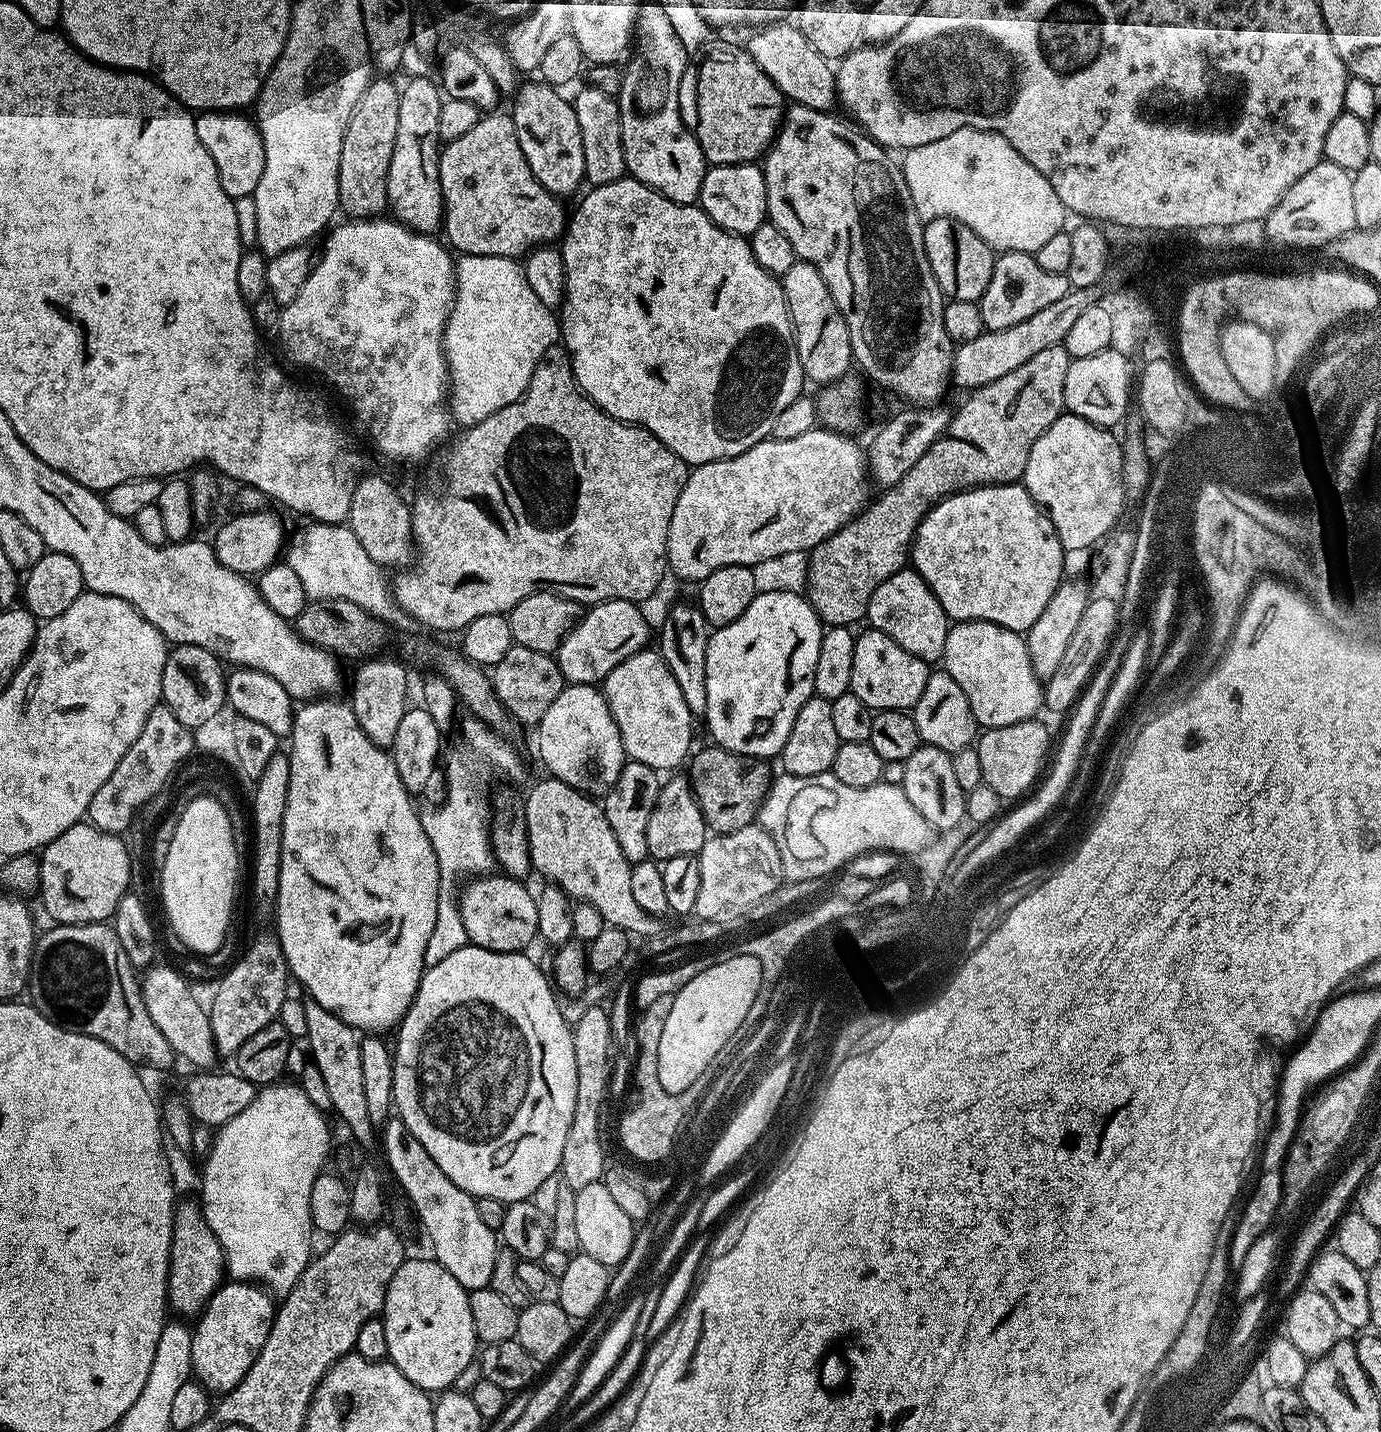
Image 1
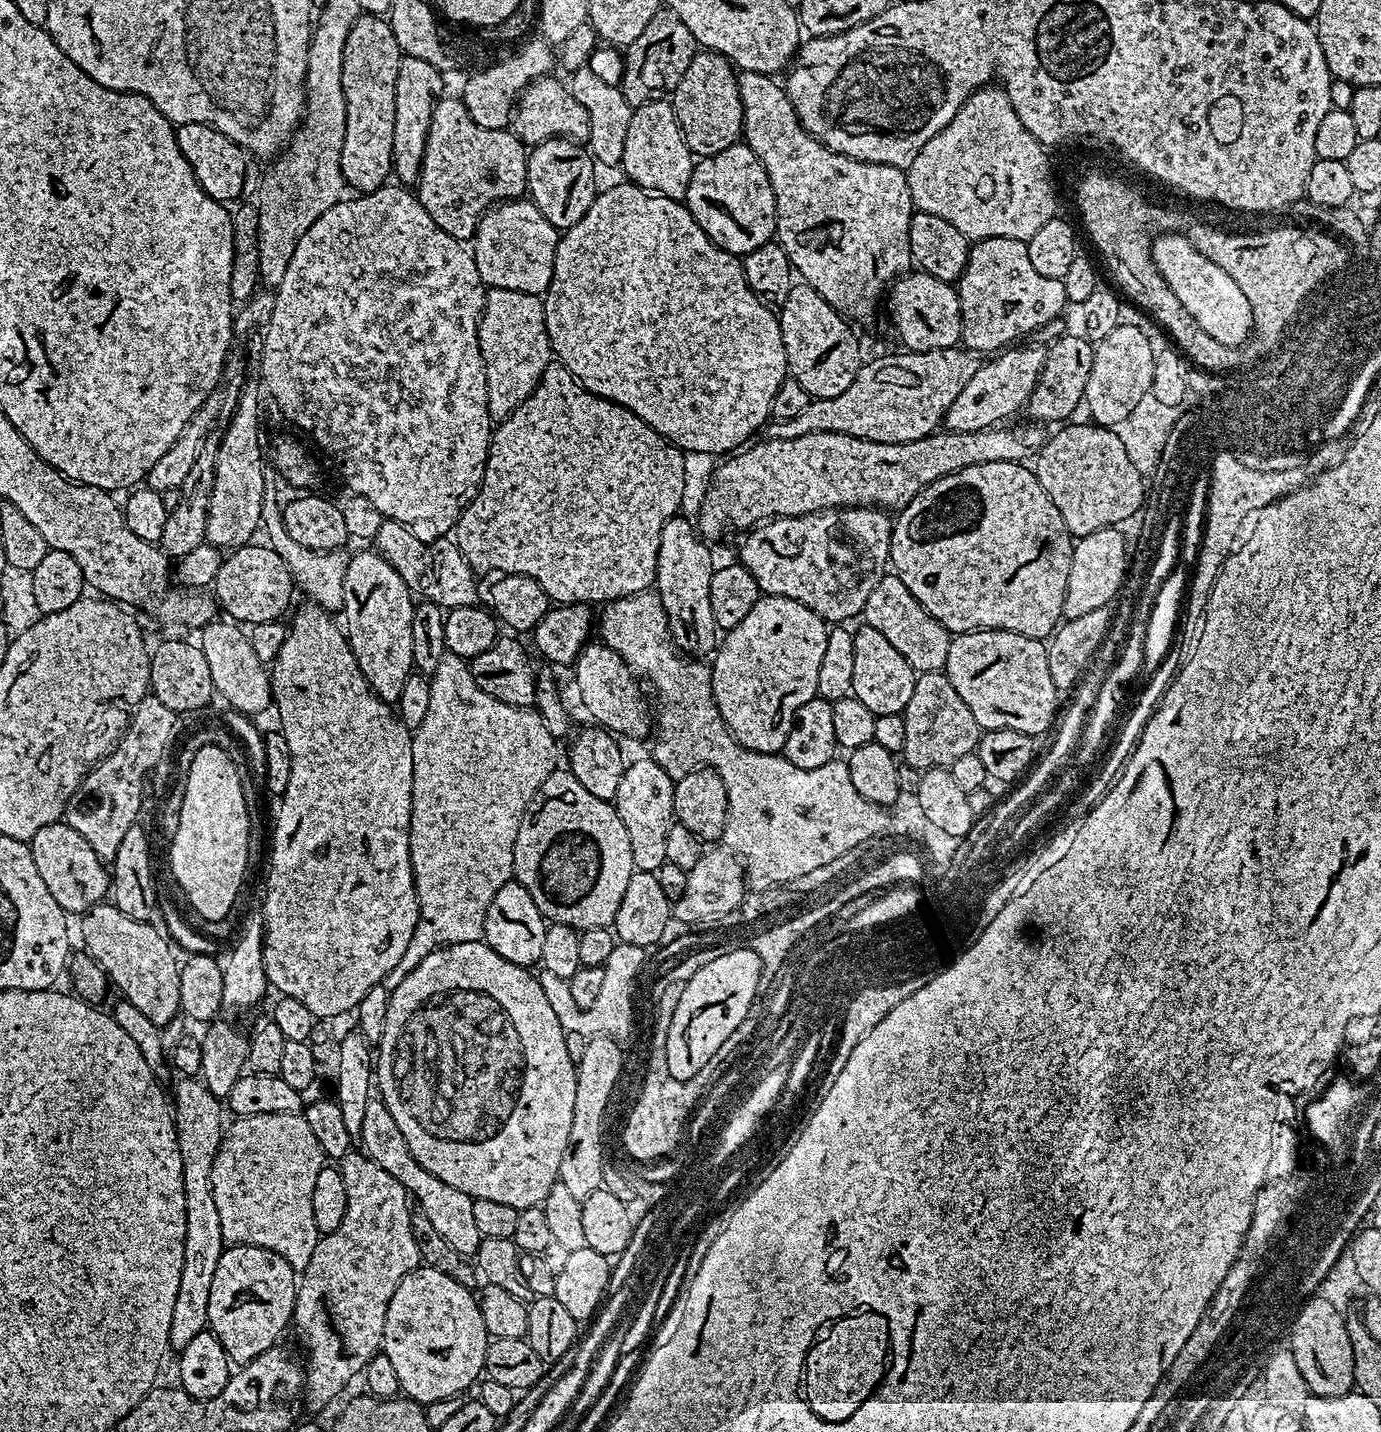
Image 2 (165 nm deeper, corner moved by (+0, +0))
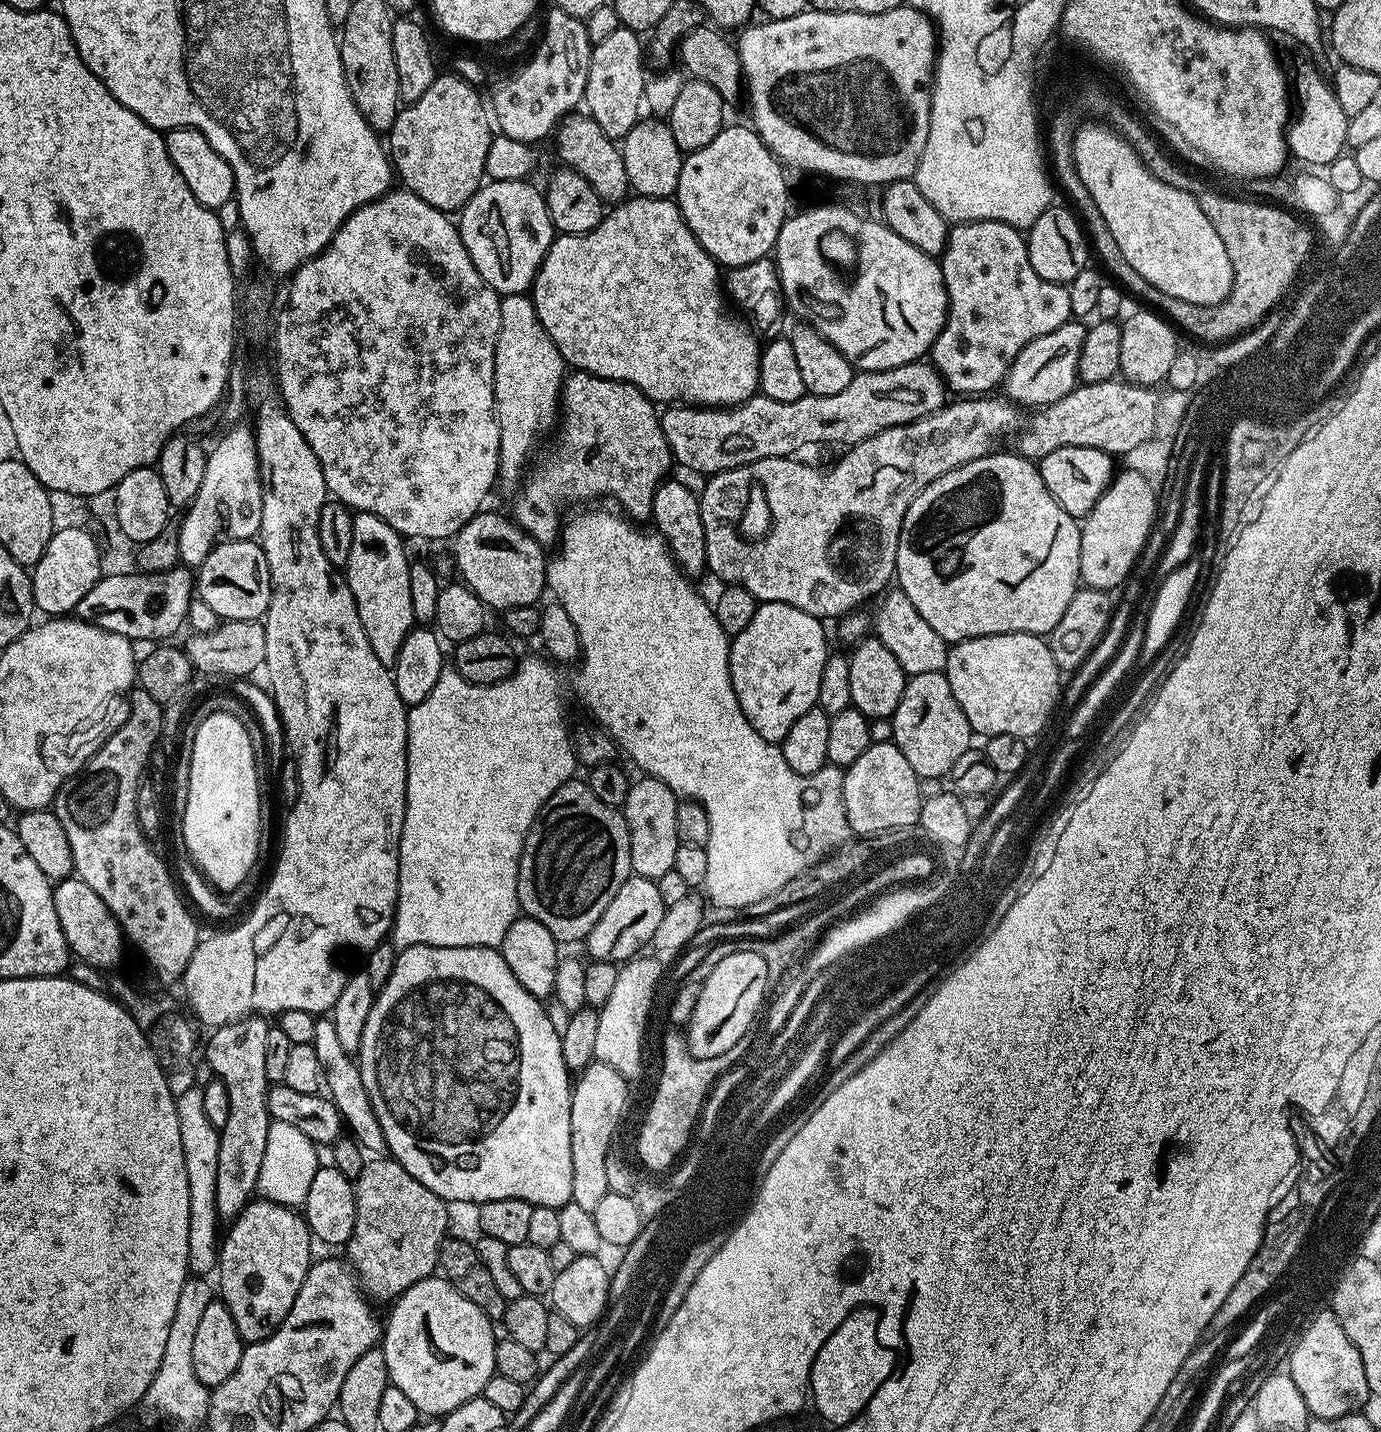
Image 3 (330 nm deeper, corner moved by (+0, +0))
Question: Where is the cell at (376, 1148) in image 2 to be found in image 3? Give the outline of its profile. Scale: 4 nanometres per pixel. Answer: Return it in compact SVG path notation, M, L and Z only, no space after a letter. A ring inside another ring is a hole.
M317 1019L311 1044L314 1050L318 1050L318 1059L322 1062L327 1095L334 1102L336 1109L340 1111L341 1121L346 1125L352 1139L364 1149L365 1153L387 1153L386 1134L382 1134L382 1126L374 1114L370 1094L366 1094L366 1086L362 1086L359 1063L354 1059L353 1053L346 1051L345 1047L338 1042L337 1031L334 1030L331 1019Z

